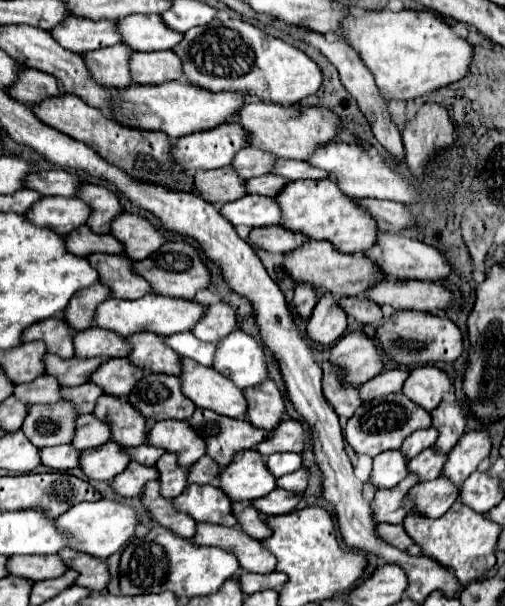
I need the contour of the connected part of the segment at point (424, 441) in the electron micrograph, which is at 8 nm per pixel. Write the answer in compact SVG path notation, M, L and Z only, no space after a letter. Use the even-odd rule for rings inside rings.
M426 428L424 432L414 432L412 436L408 436L408 440L404 440L404 444L400 446L400 452L402 452L408 460L412 460L412 458L418 456L424 448L434 446L436 438L438 438L438 432L436 432L434 428Z

